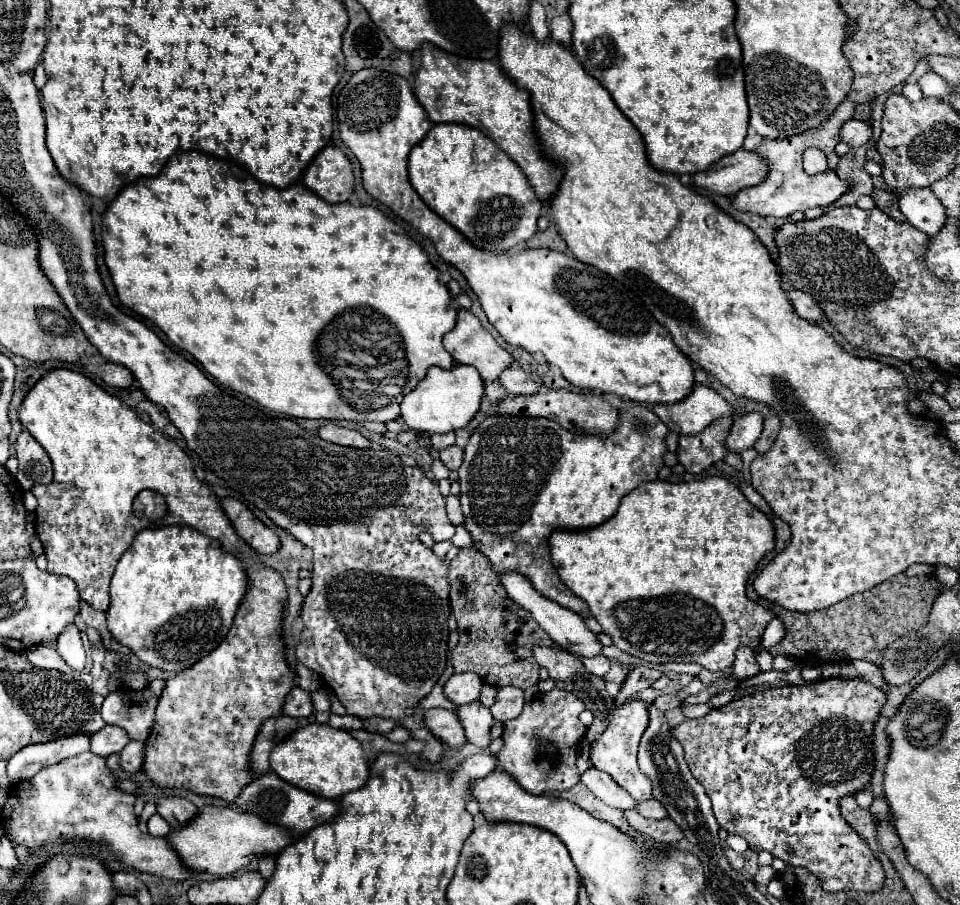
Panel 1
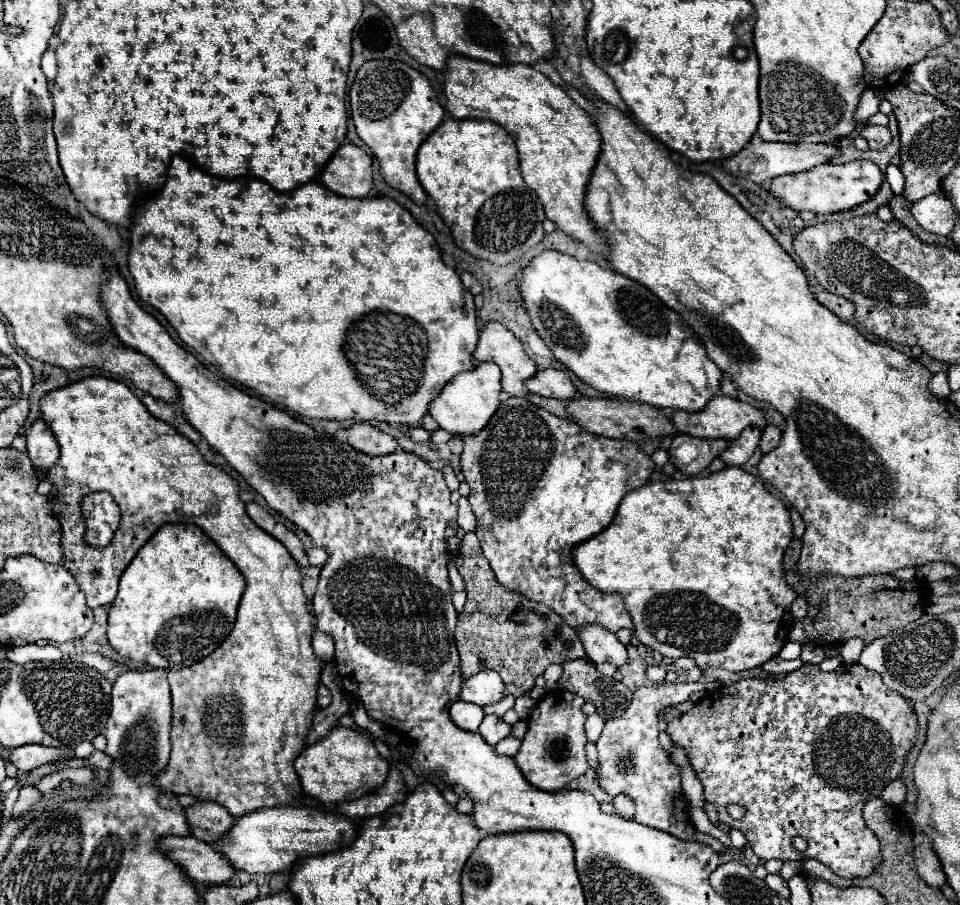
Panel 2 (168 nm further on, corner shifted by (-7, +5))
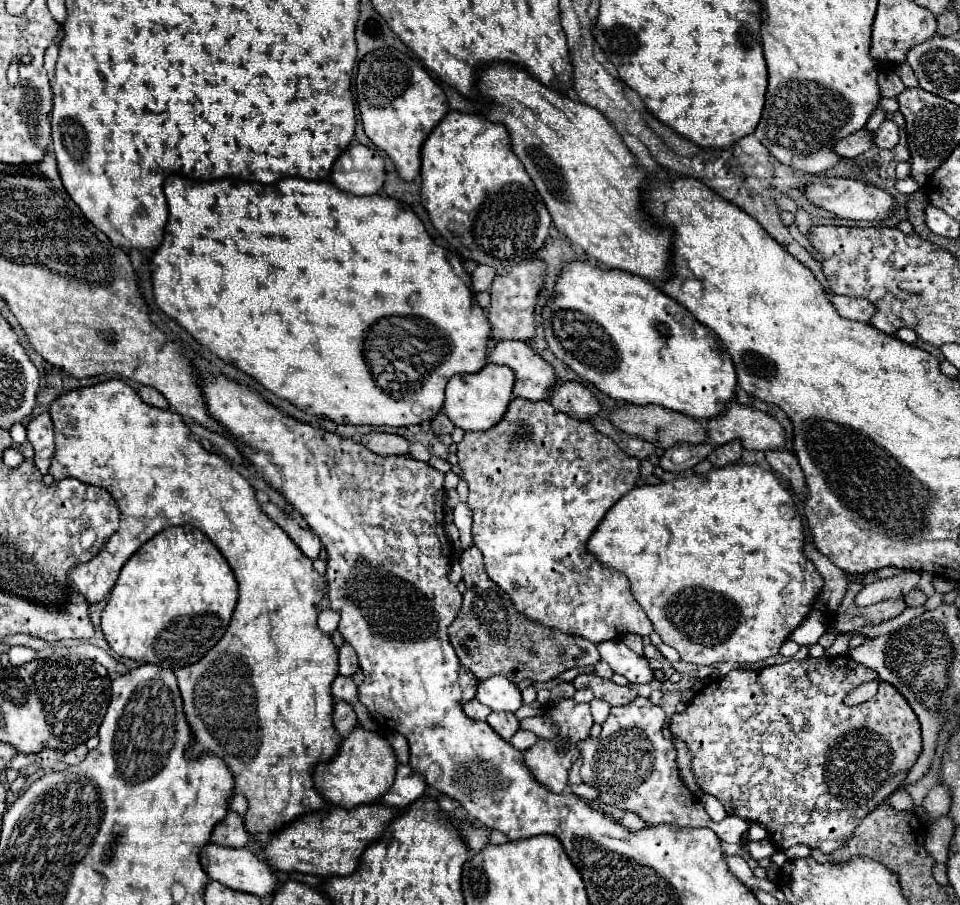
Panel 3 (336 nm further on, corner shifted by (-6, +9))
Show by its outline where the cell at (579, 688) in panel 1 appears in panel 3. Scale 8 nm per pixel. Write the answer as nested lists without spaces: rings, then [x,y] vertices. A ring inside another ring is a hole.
[[[580,673],[572,681],[572,685],[576,689],[590,689],[596,695],[596,699],[602,699],[602,701],[610,703],[610,707],[626,705],[626,703],[630,703],[630,701],[634,701],[638,697],[638,693],[636,693],[634,687],[630,687],[630,685],[620,687],[614,681],[602,679],[598,675],[594,675],[594,673]]]

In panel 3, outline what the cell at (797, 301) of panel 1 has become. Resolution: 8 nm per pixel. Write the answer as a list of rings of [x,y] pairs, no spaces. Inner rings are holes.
[[[830,295],[830,301],[842,317],[852,319],[852,321],[866,323],[874,313],[874,307],[866,299],[856,299],[856,297],[846,297],[846,295]]]

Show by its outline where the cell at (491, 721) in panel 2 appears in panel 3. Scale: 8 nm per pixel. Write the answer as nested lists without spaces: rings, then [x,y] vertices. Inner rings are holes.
[[[490,713],[488,725],[506,741],[520,729],[518,719],[516,719],[514,713]]]

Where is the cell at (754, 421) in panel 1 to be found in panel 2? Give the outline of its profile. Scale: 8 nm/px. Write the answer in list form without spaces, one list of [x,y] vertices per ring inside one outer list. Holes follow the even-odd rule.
[[[747,427],[737,439],[731,441],[731,445],[719,455],[719,459],[725,465],[739,465],[741,467],[757,449],[759,439],[761,439],[761,431],[755,427]]]

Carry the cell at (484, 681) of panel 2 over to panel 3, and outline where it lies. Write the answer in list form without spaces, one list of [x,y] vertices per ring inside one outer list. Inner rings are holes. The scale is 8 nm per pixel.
[[[492,675],[490,679],[480,681],[476,689],[476,699],[488,705],[492,711],[514,713],[522,705],[520,689],[502,675]]]

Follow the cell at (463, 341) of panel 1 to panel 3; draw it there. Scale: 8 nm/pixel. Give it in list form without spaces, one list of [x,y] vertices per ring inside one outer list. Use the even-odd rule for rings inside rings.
[[[496,341],[494,349],[488,353],[488,361],[508,365],[514,371],[516,397],[524,397],[530,401],[546,399],[548,389],[556,383],[554,369],[524,341]]]

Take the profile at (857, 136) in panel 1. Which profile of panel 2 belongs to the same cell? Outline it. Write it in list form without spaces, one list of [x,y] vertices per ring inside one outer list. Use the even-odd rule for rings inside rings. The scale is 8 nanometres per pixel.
[[[865,125],[861,131],[861,137],[869,141],[869,147],[875,151],[885,149],[891,143],[891,133],[889,127],[879,127],[879,125]]]

